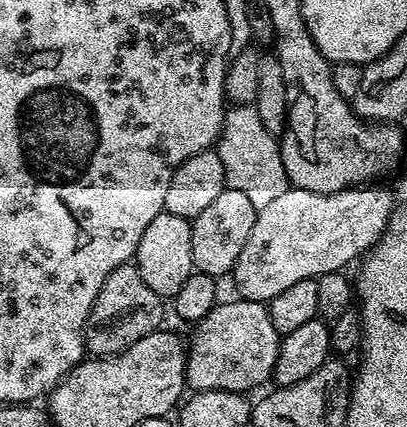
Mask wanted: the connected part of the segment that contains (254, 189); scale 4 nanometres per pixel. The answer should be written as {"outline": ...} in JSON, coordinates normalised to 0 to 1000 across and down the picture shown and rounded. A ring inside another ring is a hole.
{"outline":[[[619,241],[568,248],[548,267],[531,356],[550,384],[558,440],[600,447],[624,489],[658,485],[681,459],[698,457],[698,447],[713,440],[690,342],[676,314],[651,304]]]}

